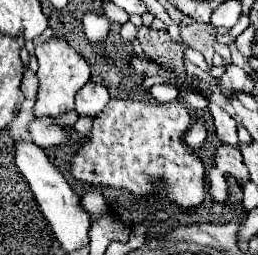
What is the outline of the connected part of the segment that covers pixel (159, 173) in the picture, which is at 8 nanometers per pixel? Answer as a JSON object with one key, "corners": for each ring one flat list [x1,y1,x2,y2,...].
{"corners":[[111,99,95,117,93,129,83,141,75,129,73,141,81,141,81,149,71,161,75,179,89,185,109,185,127,189,135,195,163,191,171,201,183,207,197,207,207,191,203,183,203,161,183,143,183,133,191,125,191,115,185,103,173,101,167,105]]}

